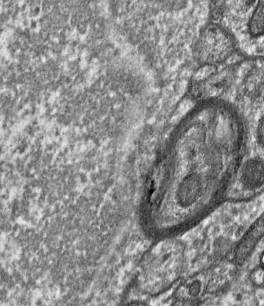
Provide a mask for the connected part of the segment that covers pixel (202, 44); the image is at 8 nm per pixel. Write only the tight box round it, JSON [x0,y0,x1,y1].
[196,22,235,65]

